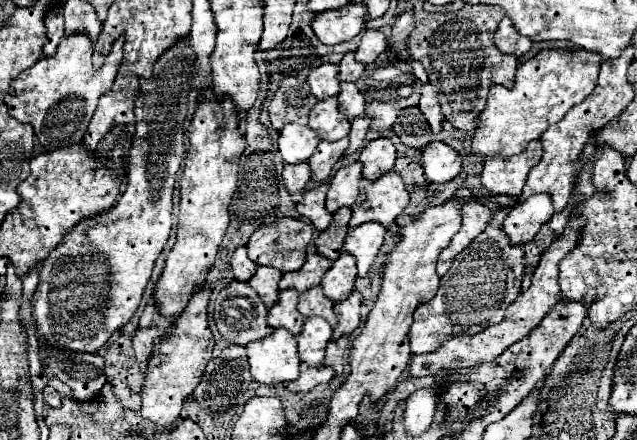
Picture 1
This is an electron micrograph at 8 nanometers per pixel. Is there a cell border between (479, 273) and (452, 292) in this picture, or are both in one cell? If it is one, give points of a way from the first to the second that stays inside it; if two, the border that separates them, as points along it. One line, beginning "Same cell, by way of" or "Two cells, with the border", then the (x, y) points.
Same cell, by way of (464, 285)

